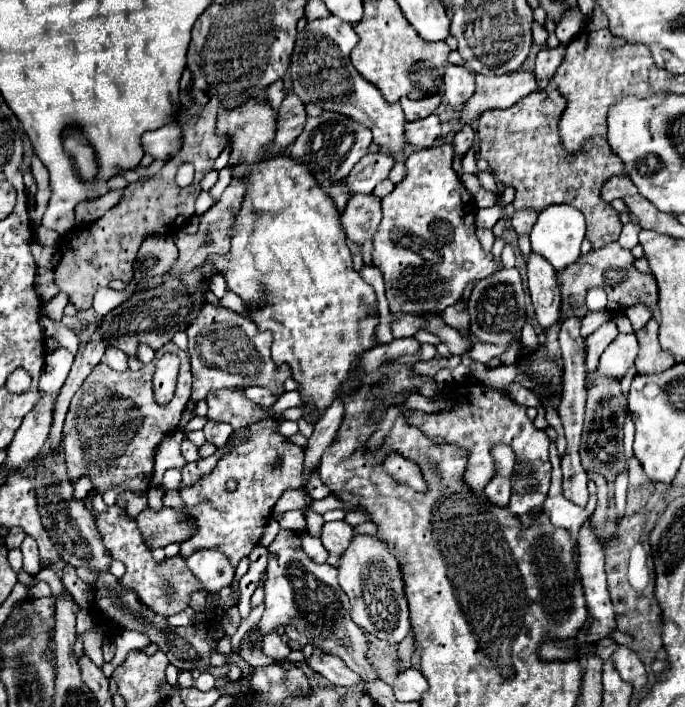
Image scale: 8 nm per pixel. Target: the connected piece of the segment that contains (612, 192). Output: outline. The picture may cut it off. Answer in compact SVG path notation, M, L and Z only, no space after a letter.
M612 177L602 187L601 197L604 200L604 196L607 198L623 198L623 196L629 196L629 194L635 194L635 184L627 178Z

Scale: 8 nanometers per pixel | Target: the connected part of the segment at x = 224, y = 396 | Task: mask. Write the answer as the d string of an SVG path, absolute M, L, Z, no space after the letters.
M223 388L223 390L211 390L205 398L209 412L207 418L215 422L231 424L235 430L243 426L251 426L263 418L285 418L285 420L299 420L303 414L303 408L289 408L281 414L271 414L263 410L259 404L251 402L243 396L241 388Z

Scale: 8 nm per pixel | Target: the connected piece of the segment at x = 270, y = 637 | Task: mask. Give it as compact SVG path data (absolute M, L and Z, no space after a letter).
M272 631L264 637L263 652L275 660L285 660L291 654L291 648L281 640L277 631Z

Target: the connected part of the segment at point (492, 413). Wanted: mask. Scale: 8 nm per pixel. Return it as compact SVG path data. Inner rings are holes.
M459 384L457 386L457 404L453 410L439 412L439 414L425 414L425 412L415 410L407 416L409 416L409 422L415 424L429 438L441 436L441 438L445 438L447 444L469 450L469 464L465 470L465 482L475 492L483 492L485 484L495 474L495 464L493 464L493 458L489 452L491 452L493 444L503 442L515 450L517 460L525 458L533 466L533 474L529 478L513 476L513 480L511 480L513 490L519 494L525 494L527 482L531 478L537 478L539 486L533 488L533 492L547 494L549 480L551 480L551 462L549 462L549 452L547 452L549 450L549 436L545 432L537 430L533 426L533 422L527 418L525 408L515 404L505 392L491 388L491 386L481 386L481 384Z

